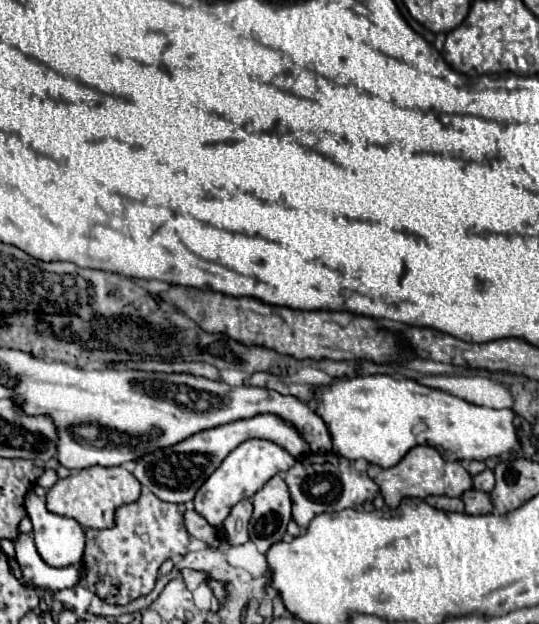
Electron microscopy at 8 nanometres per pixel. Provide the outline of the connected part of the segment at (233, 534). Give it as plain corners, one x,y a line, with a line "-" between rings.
244,498
240,500
228,514
228,518
224,520
224,530
228,536
228,542
232,546
236,544
244,544
248,542
248,522
252,518
252,500

